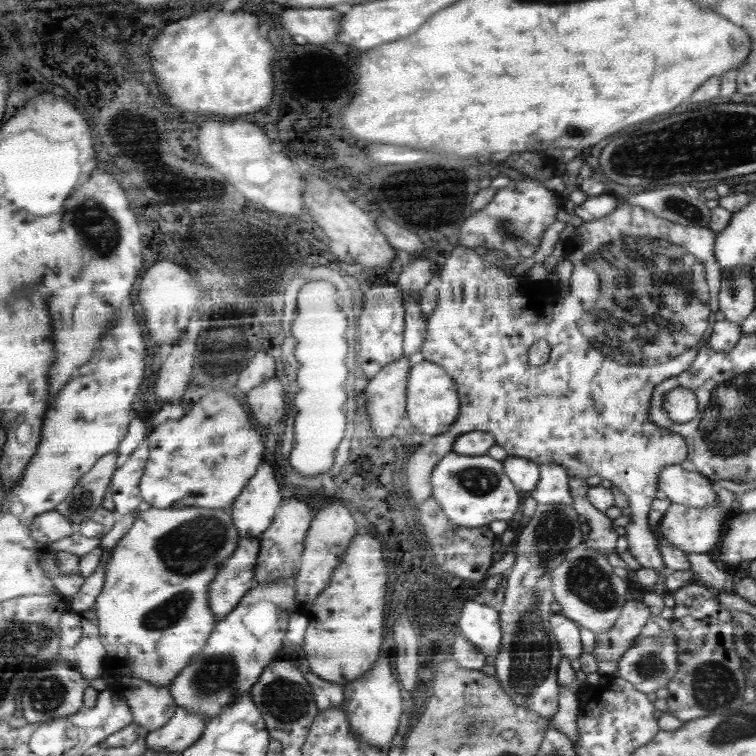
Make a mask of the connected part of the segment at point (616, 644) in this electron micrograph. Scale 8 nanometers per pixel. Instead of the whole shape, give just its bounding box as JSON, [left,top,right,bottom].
[592,600,650,663]

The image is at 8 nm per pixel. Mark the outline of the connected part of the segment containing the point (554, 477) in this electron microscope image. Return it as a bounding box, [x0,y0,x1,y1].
[528,463,572,505]

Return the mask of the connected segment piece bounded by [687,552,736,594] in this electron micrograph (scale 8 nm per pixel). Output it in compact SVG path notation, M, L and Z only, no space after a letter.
M692 552L687 554L687 558L691 564L693 581L710 586L718 592L736 594L732 573L726 572L721 565L712 561L708 553Z

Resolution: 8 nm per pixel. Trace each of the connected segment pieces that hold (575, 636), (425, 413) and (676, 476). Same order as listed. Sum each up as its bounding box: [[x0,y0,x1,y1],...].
[[549,612,583,660],[407,361,462,437],[659,463,722,507]]

